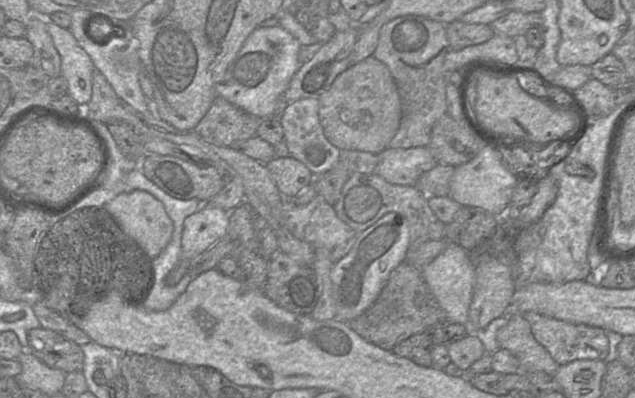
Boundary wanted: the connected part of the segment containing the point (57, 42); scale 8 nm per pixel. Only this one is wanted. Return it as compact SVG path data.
M52 20L46 21L46 29L61 58L61 75L68 84L68 94L79 105L87 104L92 95L92 80L96 70L89 55L79 46L70 30Z

